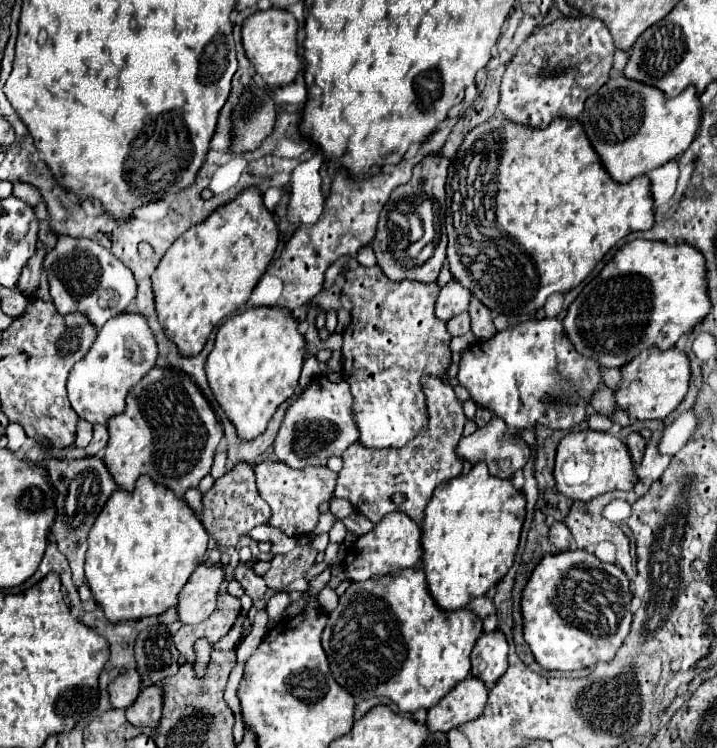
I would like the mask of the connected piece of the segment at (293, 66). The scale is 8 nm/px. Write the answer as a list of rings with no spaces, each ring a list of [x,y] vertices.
[[[267,9],[257,11],[245,19],[243,29],[243,47],[249,61],[255,65],[261,79],[271,87],[283,87],[295,81],[301,71],[301,59],[297,53],[297,19],[285,9]]]

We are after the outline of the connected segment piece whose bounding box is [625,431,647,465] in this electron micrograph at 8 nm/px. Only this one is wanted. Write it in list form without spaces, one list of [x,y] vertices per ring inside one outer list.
[[[631,433],[629,437],[627,437],[627,447],[629,447],[629,453],[631,453],[631,457],[633,457],[633,461],[635,461],[635,465],[639,465],[641,463],[641,459],[643,459],[643,455],[645,455],[645,445],[647,445],[647,441],[641,437],[641,433]]]

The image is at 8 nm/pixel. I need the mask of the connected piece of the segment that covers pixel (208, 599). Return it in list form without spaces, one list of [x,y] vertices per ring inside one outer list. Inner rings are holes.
[[[207,563],[199,565],[199,569],[191,575],[185,589],[181,591],[177,605],[179,619],[185,625],[195,625],[209,619],[209,615],[217,609],[217,595],[223,581],[225,581],[223,567],[217,565],[207,567]]]

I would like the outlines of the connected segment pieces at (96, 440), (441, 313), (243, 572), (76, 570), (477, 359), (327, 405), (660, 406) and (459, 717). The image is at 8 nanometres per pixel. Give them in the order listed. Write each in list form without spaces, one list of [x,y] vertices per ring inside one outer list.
[[[93,425],[93,439],[85,447],[87,455],[97,455],[107,445],[107,427],[105,425]]]
[[[451,279],[439,293],[437,297],[437,305],[435,305],[435,313],[439,319],[447,321],[463,311],[467,311],[469,307],[469,299],[471,299],[471,291],[465,289],[457,279]]]
[[[239,565],[235,569],[235,579],[243,585],[245,593],[255,601],[255,603],[261,603],[261,599],[265,597],[267,593],[267,585],[265,585],[265,579],[255,575],[247,565]]]
[[[39,441],[39,449],[45,455],[47,471],[51,477],[51,483],[57,489],[57,519],[51,527],[51,533],[57,539],[59,551],[67,557],[69,567],[73,571],[73,583],[79,587],[85,581],[83,565],[85,565],[85,551],[87,551],[87,535],[97,519],[99,511],[107,503],[113,491],[119,489],[119,485],[113,481],[113,475],[109,473],[107,465],[99,457],[81,457],[81,459],[55,459],[51,455],[51,443]]]
[[[529,317],[515,327],[495,333],[495,337],[491,337],[489,341],[477,341],[473,347],[463,351],[457,379],[471,393],[471,399],[475,403],[495,411],[507,423],[507,427],[515,427],[517,431],[521,431],[529,425],[545,425],[549,429],[569,431],[585,419],[591,397],[603,385],[601,371],[603,367],[597,365],[597,361],[581,357],[581,353],[577,353],[573,345],[569,345],[569,337],[565,337],[563,323],[557,317]]]
[[[319,375],[315,377],[309,387],[287,407],[285,415],[283,415],[283,421],[281,421],[281,427],[277,431],[277,437],[275,437],[275,443],[273,443],[273,449],[275,449],[275,455],[279,461],[287,463],[289,467],[293,469],[305,469],[307,465],[327,465],[327,459],[337,455],[341,457],[345,453],[345,449],[349,445],[353,445],[357,441],[357,423],[353,421],[353,397],[349,393],[349,383],[347,381],[339,381],[339,383],[333,383],[329,381],[327,377]]]
[[[645,349],[629,365],[623,367],[623,381],[615,393],[617,407],[625,409],[631,419],[665,419],[685,399],[691,381],[691,365],[685,351],[671,349]]]
[[[467,677],[457,683],[437,705],[429,709],[427,725],[431,731],[449,731],[461,723],[477,719],[485,711],[489,691],[477,677]]]

